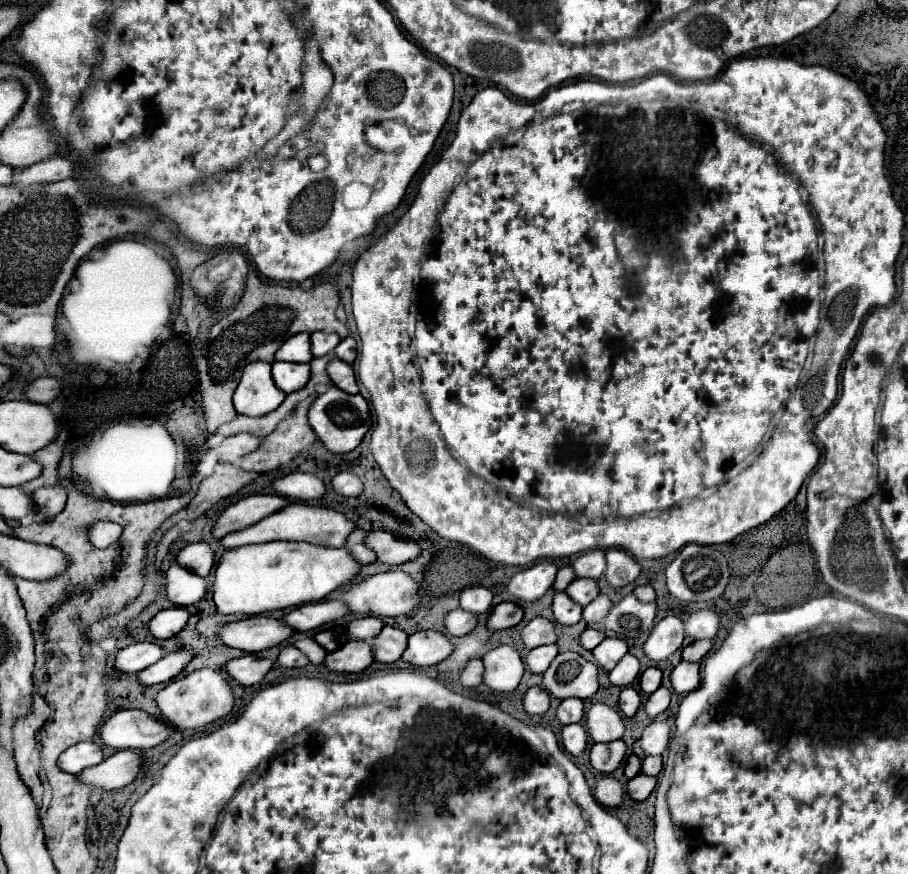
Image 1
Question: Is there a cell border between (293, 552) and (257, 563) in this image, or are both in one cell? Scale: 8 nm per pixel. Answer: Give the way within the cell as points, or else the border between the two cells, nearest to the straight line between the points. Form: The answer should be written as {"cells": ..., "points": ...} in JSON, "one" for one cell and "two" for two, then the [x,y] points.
{"cells":"one","points":[[285,565],[269,573]]}

